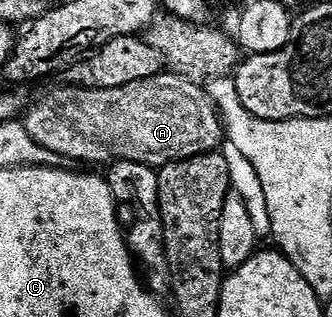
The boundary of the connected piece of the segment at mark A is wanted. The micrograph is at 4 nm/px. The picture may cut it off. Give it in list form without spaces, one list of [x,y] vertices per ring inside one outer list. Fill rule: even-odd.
[[[161,71],[156,77],[110,90],[83,89],[81,85],[67,83],[61,86],[61,89],[52,89],[37,101],[35,98],[22,120],[34,143],[46,147],[46,151],[54,151],[62,159],[68,160],[69,157],[72,161],[89,161],[101,167],[114,161],[133,161],[159,167],[169,165],[172,161],[197,157],[200,153],[219,150],[226,137],[224,123],[216,104],[208,98],[207,88],[177,73]]]

